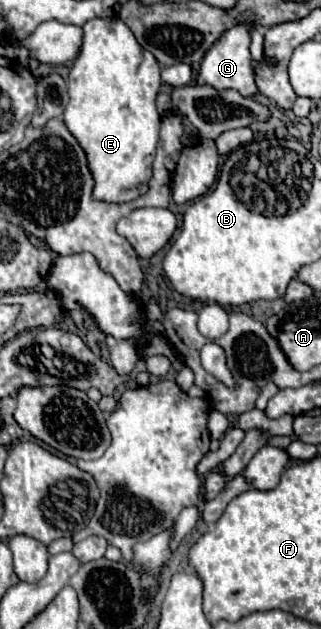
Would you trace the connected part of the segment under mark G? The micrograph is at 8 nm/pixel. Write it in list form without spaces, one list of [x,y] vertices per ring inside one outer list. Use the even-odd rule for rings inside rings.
[[[235,25],[233,29],[225,31],[219,41],[213,43],[213,47],[207,51],[207,55],[201,61],[201,69],[197,75],[197,85],[211,85],[217,91],[235,89],[241,95],[253,97],[257,93],[255,85],[255,71],[253,61],[249,53],[249,41],[251,41],[251,25]]]

